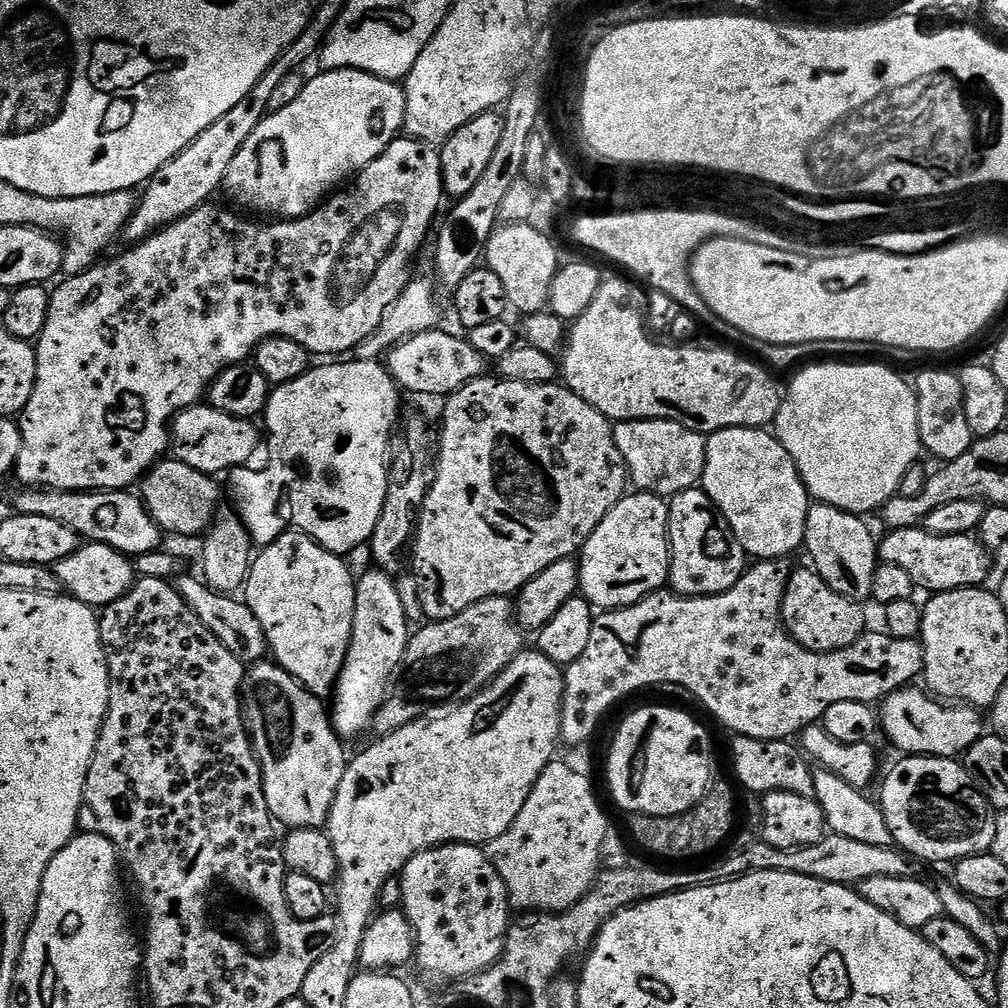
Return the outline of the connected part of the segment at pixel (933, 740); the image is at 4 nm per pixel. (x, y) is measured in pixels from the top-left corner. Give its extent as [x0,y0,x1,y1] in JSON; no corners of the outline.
[878,686,986,758]

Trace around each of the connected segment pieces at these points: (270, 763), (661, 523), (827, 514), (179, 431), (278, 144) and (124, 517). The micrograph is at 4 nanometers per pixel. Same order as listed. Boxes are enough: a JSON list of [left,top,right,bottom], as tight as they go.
[[242,662,346,829],[578,490,670,610],[803,503,878,601],[170,402,262,478],[224,68,406,220],[12,486,165,558]]

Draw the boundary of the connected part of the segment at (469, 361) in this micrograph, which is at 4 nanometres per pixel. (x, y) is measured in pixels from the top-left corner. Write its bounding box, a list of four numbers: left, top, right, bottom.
[386,331,485,398]

